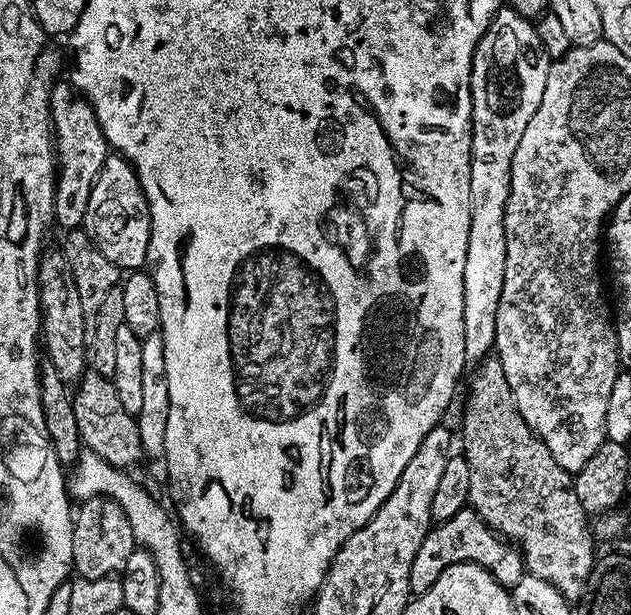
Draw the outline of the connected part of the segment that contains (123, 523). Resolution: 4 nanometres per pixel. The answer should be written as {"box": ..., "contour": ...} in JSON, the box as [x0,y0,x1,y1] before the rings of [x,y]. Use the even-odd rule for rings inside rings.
{"box":[72,498,138,580],"contour":[[[88,498],[79,503],[72,523],[72,568],[79,577],[98,580],[123,575],[130,552],[138,549],[126,512],[113,498]]]}

